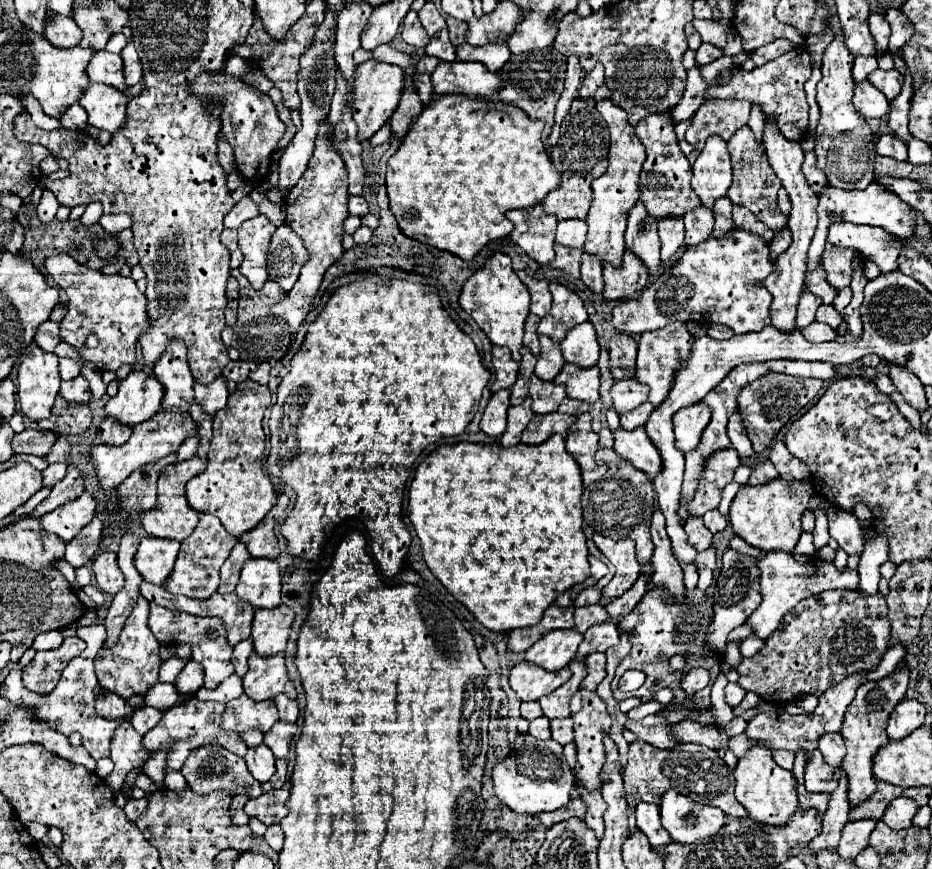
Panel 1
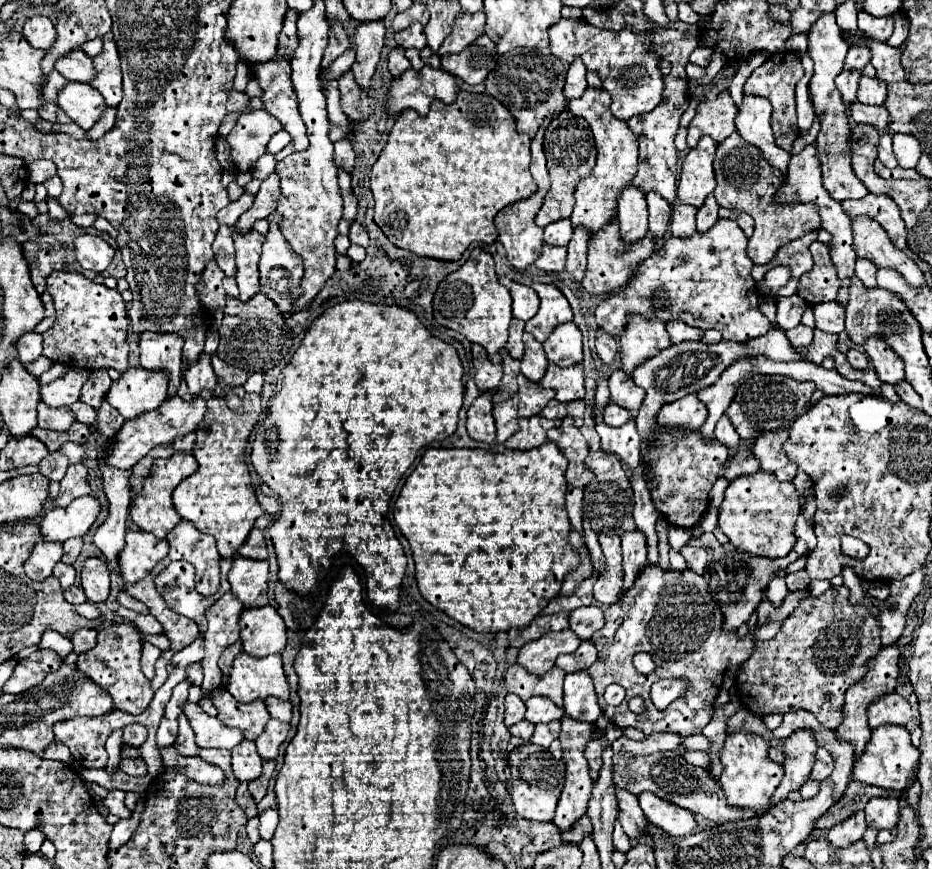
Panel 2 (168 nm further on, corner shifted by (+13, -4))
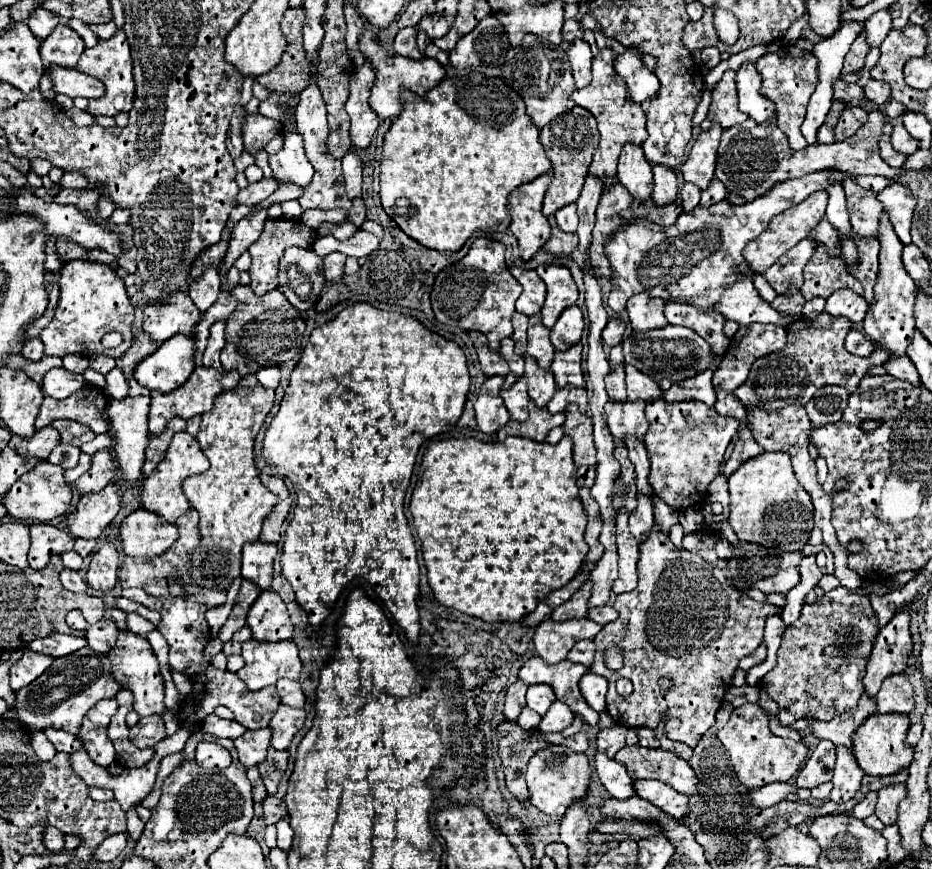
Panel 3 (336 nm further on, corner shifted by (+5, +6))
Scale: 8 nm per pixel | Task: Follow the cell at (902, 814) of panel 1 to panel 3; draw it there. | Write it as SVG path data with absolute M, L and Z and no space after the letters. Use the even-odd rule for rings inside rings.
M898 783L898 785L888 785L882 787L878 791L878 803L876 803L876 817L884 823L884 825L892 825L896 823L896 815L898 815L898 803L906 797L906 785Z

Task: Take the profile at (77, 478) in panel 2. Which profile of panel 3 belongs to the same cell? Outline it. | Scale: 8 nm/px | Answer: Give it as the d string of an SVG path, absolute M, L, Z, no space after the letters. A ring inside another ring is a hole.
M102 449L96 455L92 455L92 469L82 475L74 487L78 493L92 493L102 491L114 477L116 461L112 459L112 449Z

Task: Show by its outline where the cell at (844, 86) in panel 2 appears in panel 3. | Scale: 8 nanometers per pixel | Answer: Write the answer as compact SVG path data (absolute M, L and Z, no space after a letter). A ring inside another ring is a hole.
M860 31L860 35L854 39L850 51L846 53L846 61L844 61L844 67L842 67L842 75L860 71L864 67L864 59L866 59L868 51L870 51L870 45L866 43L866 31Z

